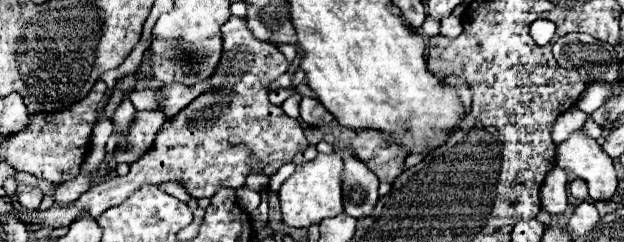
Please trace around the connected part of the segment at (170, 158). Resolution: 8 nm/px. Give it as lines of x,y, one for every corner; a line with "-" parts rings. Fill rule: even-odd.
232,16
224,26
222,26
222,38
224,38
224,54
222,60
216,68
216,72
212,74
210,82
212,86
218,90
220,96
212,96
212,94
204,94
198,96
192,104
188,104
188,108
184,108
184,112
176,114
174,118
168,118
164,128
158,132
156,136
156,144
134,164
130,164
130,172
126,176
116,176
110,178
106,182
100,182
96,186
92,186
88,192
84,192
76,202
68,204
68,206
52,206
46,212
40,210
28,210
28,212
20,212
20,218
28,224
42,224
42,226
70,226
78,216
82,216
82,212
90,214
92,218
100,216
100,212
104,212
106,208
112,208
114,204
124,202
128,196
132,196
136,190
140,190
146,184
162,184
162,182
170,182
170,180
188,180
188,194
194,198
212,198
218,190
222,188
240,188
246,182
246,176
252,172
252,160
248,158
248,154
254,154
254,158
260,160
258,170
264,174
274,174
282,164
292,162
294,154
300,150
306,150
308,140
304,136
304,130
300,126
298,120
290,118
288,114
284,114
282,108
270,104
268,100
268,86
288,70
288,60
282,56
282,52
270,44
270,42
262,42
258,40
250,28
248,28
248,20
246,18
238,18
-
236,134
240,136
240,144
232,146
228,142
228,138

